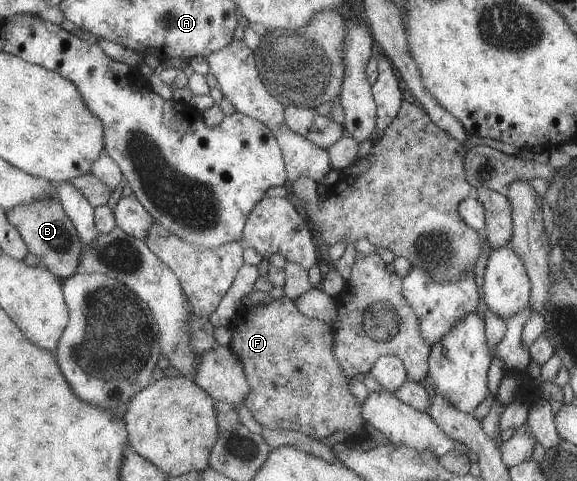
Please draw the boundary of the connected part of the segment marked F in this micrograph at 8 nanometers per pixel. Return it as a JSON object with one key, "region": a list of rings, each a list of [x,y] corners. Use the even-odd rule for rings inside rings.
{"region":[[[283,295],[262,306],[242,307],[228,328],[231,332],[228,347],[240,360],[250,387],[250,393],[242,401],[257,424],[266,429],[298,431],[321,441],[329,435],[344,435],[345,440],[353,441],[364,434],[366,422],[360,415],[362,404],[348,391],[349,378],[332,355],[334,334],[330,325],[301,314],[292,300]]]}

